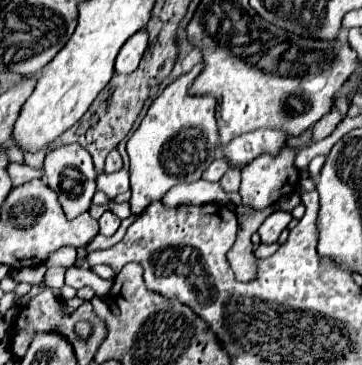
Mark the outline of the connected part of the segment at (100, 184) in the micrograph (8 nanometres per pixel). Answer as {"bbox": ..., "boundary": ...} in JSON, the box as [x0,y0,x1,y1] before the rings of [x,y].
{"bbox":[95,170,129,200],"boundary":[[[119,170],[119,172],[115,172],[115,174],[99,172],[95,182],[97,182],[97,190],[105,192],[107,198],[113,200],[117,194],[129,190],[129,172],[127,172],[127,170]]]}

